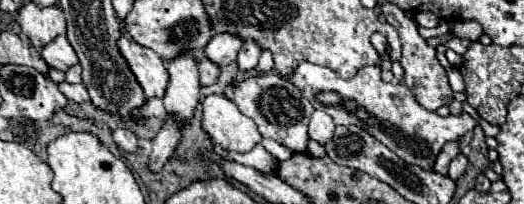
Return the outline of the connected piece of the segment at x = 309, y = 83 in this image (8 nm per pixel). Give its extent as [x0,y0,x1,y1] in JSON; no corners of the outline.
[285,62,477,170]

